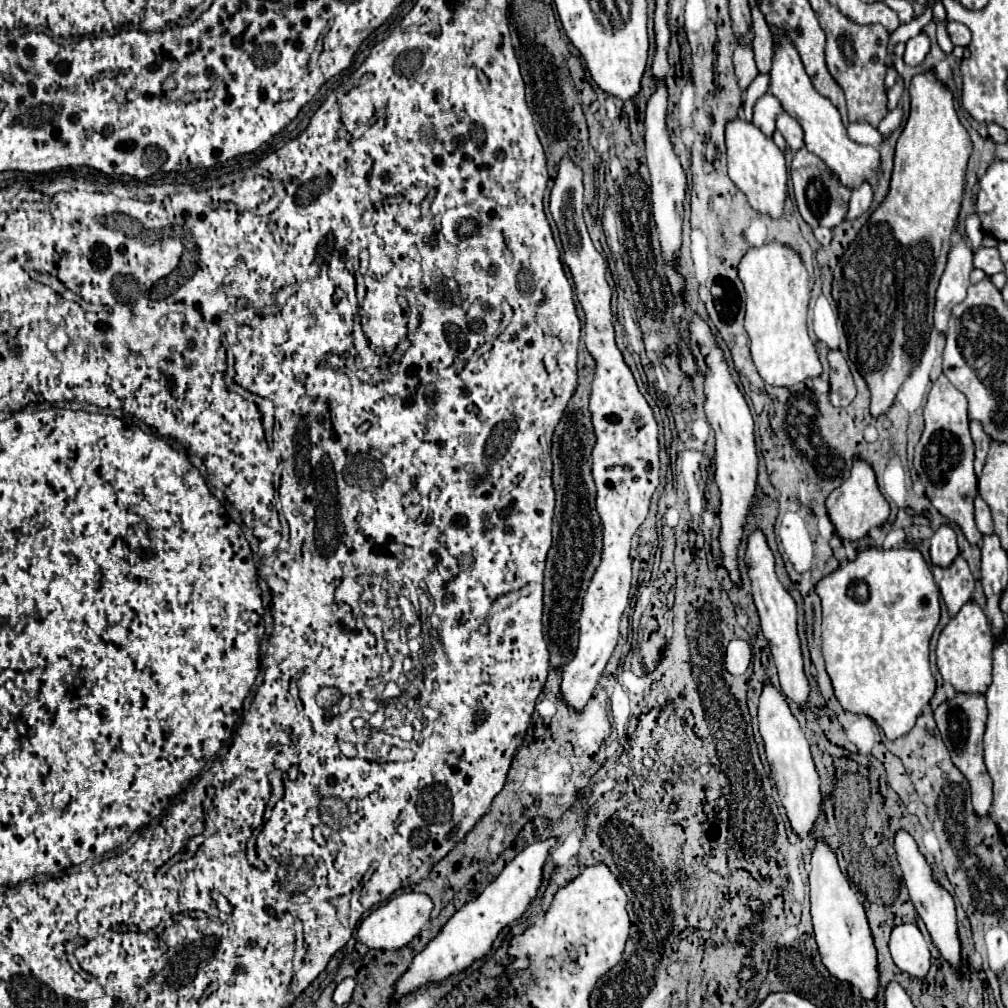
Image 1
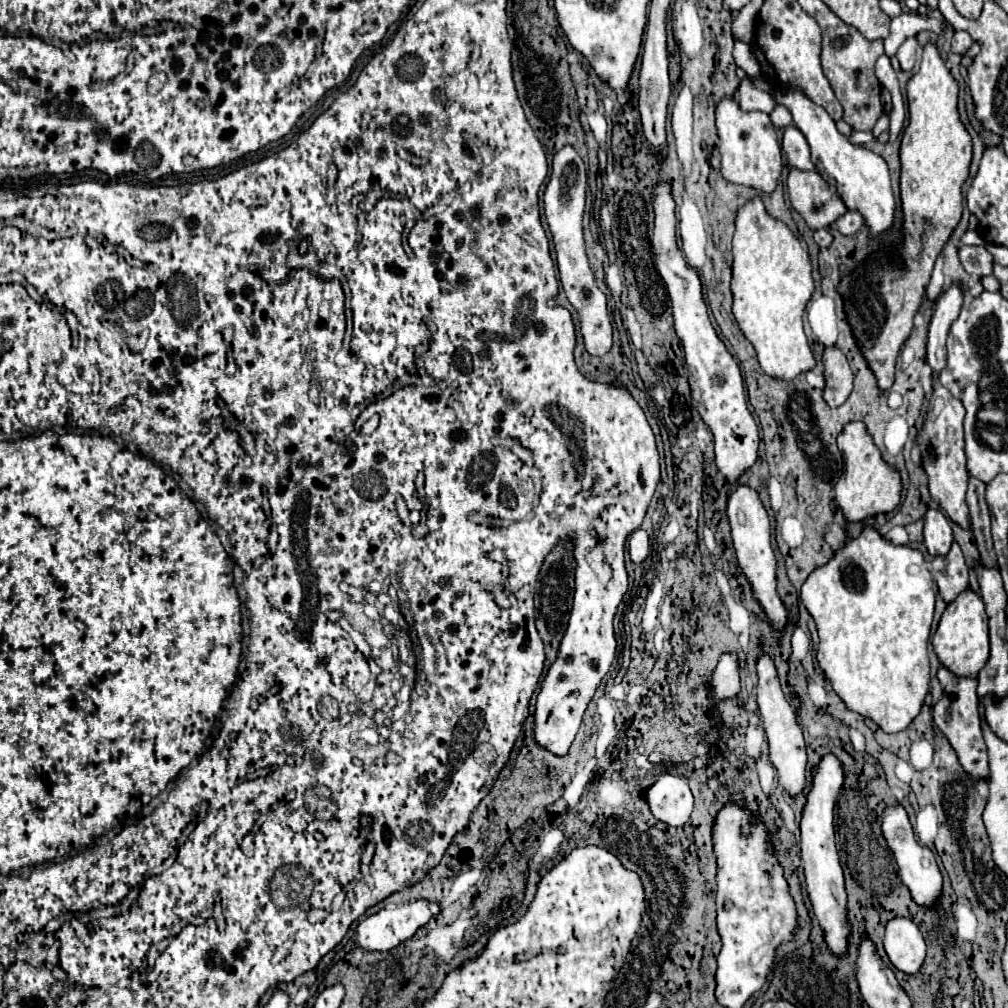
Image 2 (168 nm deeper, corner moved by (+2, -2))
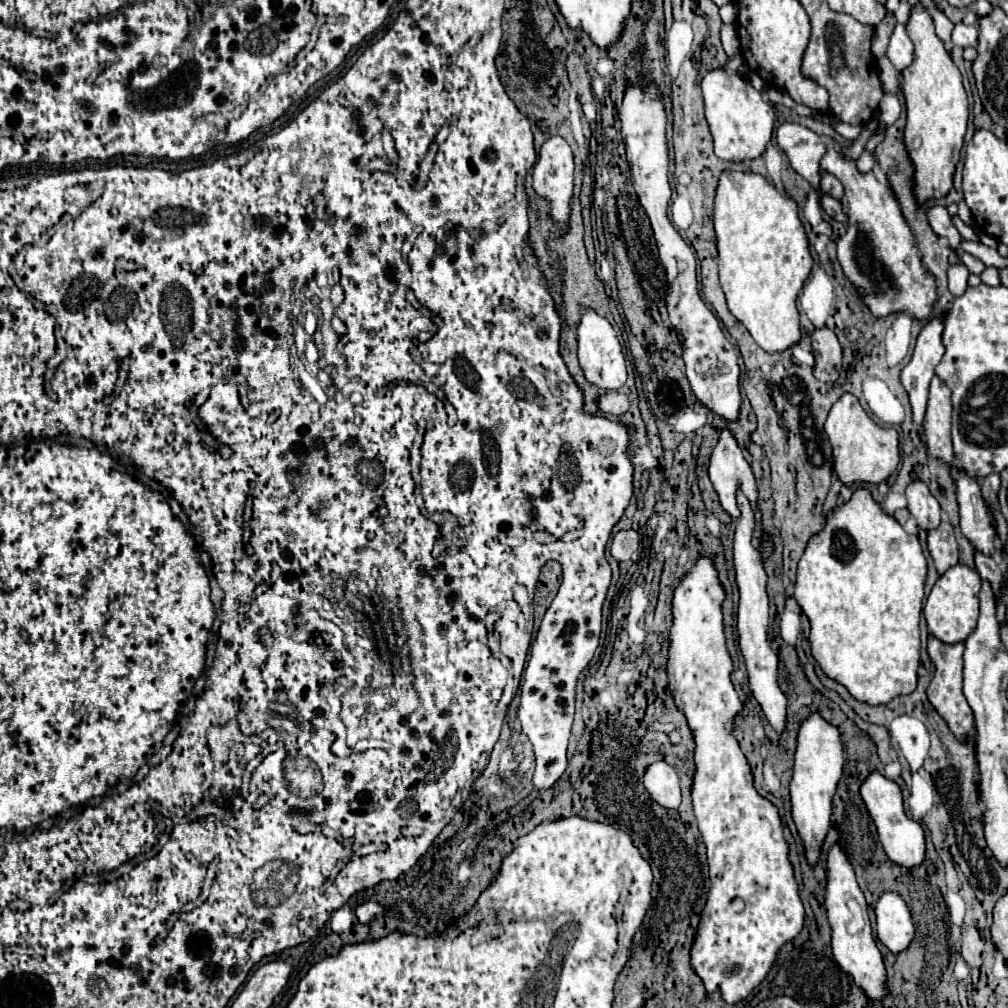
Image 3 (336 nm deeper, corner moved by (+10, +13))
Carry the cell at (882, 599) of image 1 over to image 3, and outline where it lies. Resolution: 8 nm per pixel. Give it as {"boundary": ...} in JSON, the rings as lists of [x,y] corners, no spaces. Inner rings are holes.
{"boundary":[[[858,489],[852,499],[848,503],[844,503],[840,509],[834,511],[832,519],[826,521],[826,527],[814,535],[802,555],[802,559],[798,561],[798,573],[796,573],[796,583],[794,583],[794,599],[798,601],[798,605],[802,607],[802,611],[806,613],[806,617],[810,619],[810,647],[812,647],[812,655],[816,659],[816,663],[822,667],[822,671],[838,681],[840,685],[844,685],[850,695],[858,701],[864,701],[868,705],[886,705],[890,703],[894,697],[900,695],[908,695],[916,689],[916,681],[918,681],[918,665],[920,665],[920,629],[918,629],[918,621],[922,615],[922,601],[924,601],[924,581],[926,581],[926,557],[922,553],[922,547],[918,543],[918,535],[910,535],[902,529],[902,525],[890,517],[874,499],[866,489]]]}

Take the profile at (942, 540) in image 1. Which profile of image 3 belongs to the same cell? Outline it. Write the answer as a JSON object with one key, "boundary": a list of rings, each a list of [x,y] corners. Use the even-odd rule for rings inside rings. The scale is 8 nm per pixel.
{"boundary":[[[922,481],[910,483],[906,489],[906,497],[908,497],[908,511],[918,521],[920,529],[930,531],[940,525],[940,505]]]}

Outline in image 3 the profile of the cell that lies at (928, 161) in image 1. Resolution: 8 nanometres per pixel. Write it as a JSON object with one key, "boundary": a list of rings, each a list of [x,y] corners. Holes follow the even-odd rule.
{"boundary":[[[920,3],[912,7],[906,29],[914,43],[914,63],[902,71],[902,93],[906,101],[904,145],[914,165],[914,197],[918,207],[922,207],[930,199],[946,197],[952,189],[954,169],[960,161],[966,135],[968,99],[962,87],[962,75],[944,49],[944,43],[936,37],[930,13]]]}

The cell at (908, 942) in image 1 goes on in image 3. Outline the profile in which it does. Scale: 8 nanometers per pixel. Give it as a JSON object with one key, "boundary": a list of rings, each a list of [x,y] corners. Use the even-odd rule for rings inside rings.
{"boundary":[[[882,893],[876,903],[876,935],[894,955],[914,939],[914,923],[904,899],[898,893]]]}

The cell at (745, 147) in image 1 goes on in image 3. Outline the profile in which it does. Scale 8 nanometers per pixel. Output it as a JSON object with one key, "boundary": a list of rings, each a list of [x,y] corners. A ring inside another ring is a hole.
{"boundary":[[[714,69],[704,75],[702,93],[706,103],[706,121],[714,137],[714,153],[732,163],[760,157],[774,131],[772,105],[740,75],[728,75],[724,69]]]}

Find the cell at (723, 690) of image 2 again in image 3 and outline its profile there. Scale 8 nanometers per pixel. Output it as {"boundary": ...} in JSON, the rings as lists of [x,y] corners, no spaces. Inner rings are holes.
{"boundary":[[[700,557],[698,563],[690,569],[690,573],[680,581],[678,589],[674,591],[674,625],[670,629],[670,655],[668,655],[668,683],[670,683],[670,689],[672,689],[672,697],[676,701],[676,707],[686,715],[688,719],[688,725],[694,733],[694,741],[696,741],[696,751],[694,751],[694,763],[696,763],[696,775],[694,775],[694,783],[692,783],[692,803],[694,803],[694,815],[696,815],[696,821],[698,821],[698,829],[702,833],[702,839],[704,839],[704,845],[708,849],[708,869],[710,869],[710,891],[708,891],[708,901],[706,901],[706,915],[708,919],[700,925],[700,931],[696,935],[696,941],[692,945],[692,967],[694,971],[700,975],[700,979],[704,981],[704,987],[708,993],[712,991],[718,991],[722,995],[722,999],[726,1003],[736,1003],[740,999],[746,999],[748,993],[768,975],[774,959],[776,959],[776,953],[778,949],[788,941],[788,939],[794,939],[802,925],[804,925],[804,907],[802,907],[802,901],[798,897],[798,885],[796,885],[796,879],[794,879],[794,871],[792,871],[792,865],[788,861],[788,845],[784,841],[784,833],[782,833],[782,821],[780,821],[780,815],[778,815],[778,809],[764,797],[760,797],[752,785],[752,773],[750,773],[750,767],[748,767],[748,761],[744,757],[744,753],[740,751],[740,745],[738,741],[730,735],[730,721],[732,717],[742,711],[742,703],[738,699],[738,693],[734,691],[734,685],[730,681],[730,673],[732,673],[732,659],[728,655],[728,649],[726,649],[726,639],[724,639],[724,633],[722,633],[722,601],[724,601],[724,589],[718,581],[718,575],[716,575],[716,569],[714,569],[714,563],[712,559],[708,557]]]}

